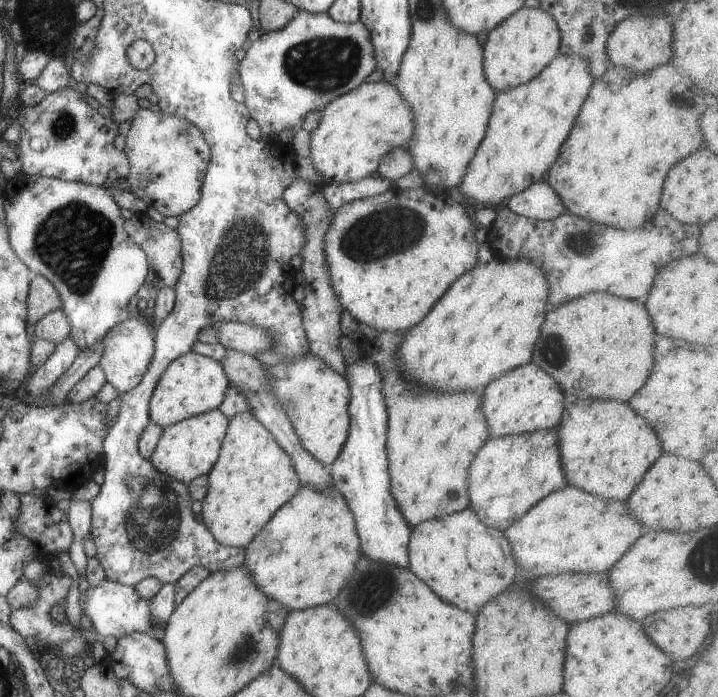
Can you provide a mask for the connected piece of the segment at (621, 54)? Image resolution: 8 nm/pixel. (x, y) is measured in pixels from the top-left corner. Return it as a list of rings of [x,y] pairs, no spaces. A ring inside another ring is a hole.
[[[627,15],[609,33],[606,53],[611,66],[622,66],[644,73],[670,60],[672,56],[673,18],[667,15]]]

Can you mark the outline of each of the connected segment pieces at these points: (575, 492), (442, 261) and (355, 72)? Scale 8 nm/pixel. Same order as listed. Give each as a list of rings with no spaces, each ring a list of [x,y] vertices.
[[[565,486],[563,490],[551,491],[539,499],[519,520],[508,526],[503,534],[511,544],[515,562],[531,572],[531,576],[542,577],[561,573],[581,572],[600,573],[608,571],[619,560],[623,553],[635,542],[640,534],[647,532],[647,526],[635,520],[623,502],[605,500],[605,497],[591,494],[573,486]]]
[[[395,186],[395,188],[387,189],[385,192],[371,195],[370,197],[363,197],[343,203],[343,206],[340,206],[332,214],[330,225],[324,232],[323,239],[326,267],[328,268],[332,289],[335,291],[339,304],[359,324],[371,326],[378,332],[390,330],[404,333],[409,327],[418,323],[427,314],[428,310],[431,310],[431,307],[459,275],[462,275],[476,265],[478,248],[478,244],[475,241],[476,225],[469,219],[469,214],[465,212],[465,208],[461,206],[459,200],[455,197],[455,202],[449,204],[445,194],[445,191],[437,191],[436,193],[428,191],[425,186],[414,189],[399,189]]]
[[[297,10],[285,26],[274,31],[261,32],[239,62],[238,74],[244,90],[243,104],[247,107],[250,118],[257,122],[262,136],[266,138],[270,134],[276,136],[281,130],[289,130],[294,135],[302,128],[307,113],[322,111],[331,100],[359,86],[375,68],[370,34],[359,19],[343,24],[335,22],[326,12]]]

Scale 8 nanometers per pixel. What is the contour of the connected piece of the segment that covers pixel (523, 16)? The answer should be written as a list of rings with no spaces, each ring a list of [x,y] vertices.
[[[521,7],[496,24],[482,45],[484,77],[495,91],[504,91],[531,80],[559,54],[560,30],[554,18],[539,7]]]

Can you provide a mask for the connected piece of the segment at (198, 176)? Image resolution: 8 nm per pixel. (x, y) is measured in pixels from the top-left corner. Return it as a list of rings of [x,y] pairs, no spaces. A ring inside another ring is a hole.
[[[138,108],[124,137],[122,151],[128,160],[127,189],[141,198],[147,207],[153,207],[167,217],[179,216],[195,206],[211,158],[209,145],[187,119]]]

